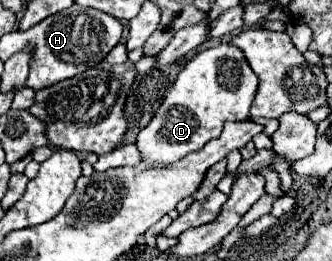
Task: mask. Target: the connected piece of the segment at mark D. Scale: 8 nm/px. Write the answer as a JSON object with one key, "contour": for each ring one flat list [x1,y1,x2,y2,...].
{"contour":[[219,43,211,49,197,53,177,75,159,111,151,123,137,135,137,147,143,161,169,165,201,149,207,141,215,139,225,121,243,121,249,117,249,105,257,91,259,79,253,75,243,51,231,43]]}

